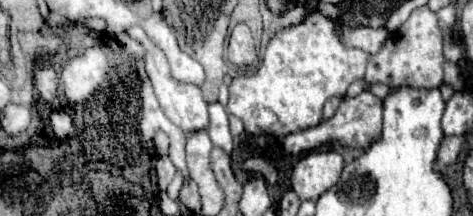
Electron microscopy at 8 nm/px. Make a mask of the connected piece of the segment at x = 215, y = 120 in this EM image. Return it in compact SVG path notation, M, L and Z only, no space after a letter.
M211 102L209 104L209 126L207 126L209 138L213 142L213 146L225 150L227 154L231 154L233 150L233 138L229 132L229 122L227 122L227 112L221 106L221 102Z

